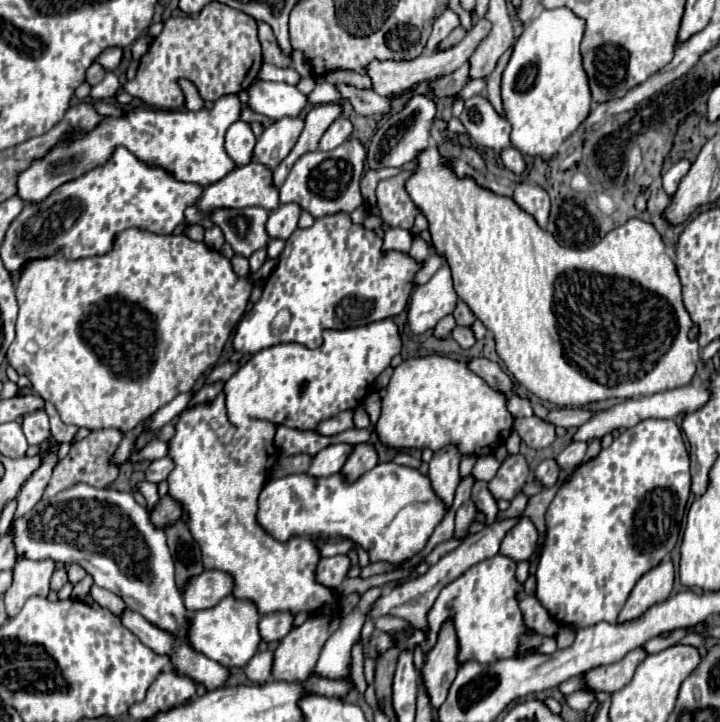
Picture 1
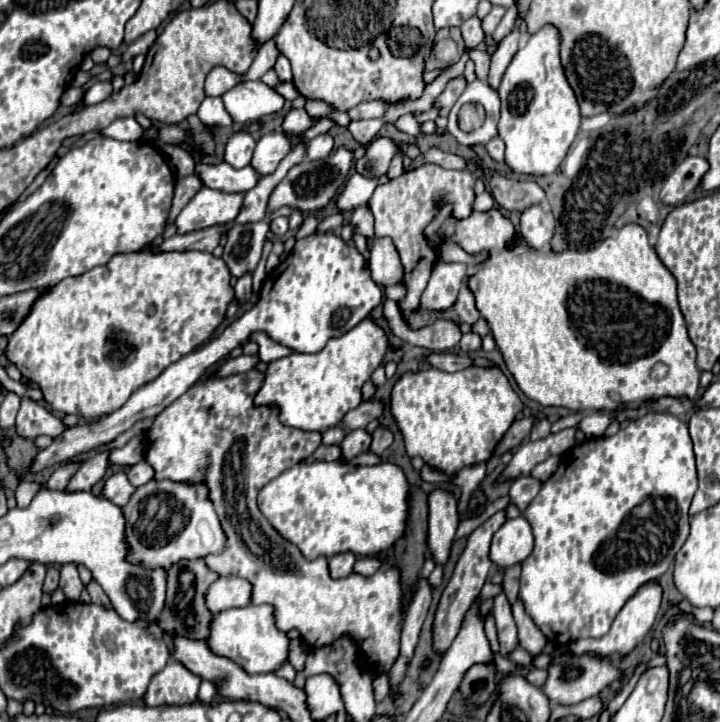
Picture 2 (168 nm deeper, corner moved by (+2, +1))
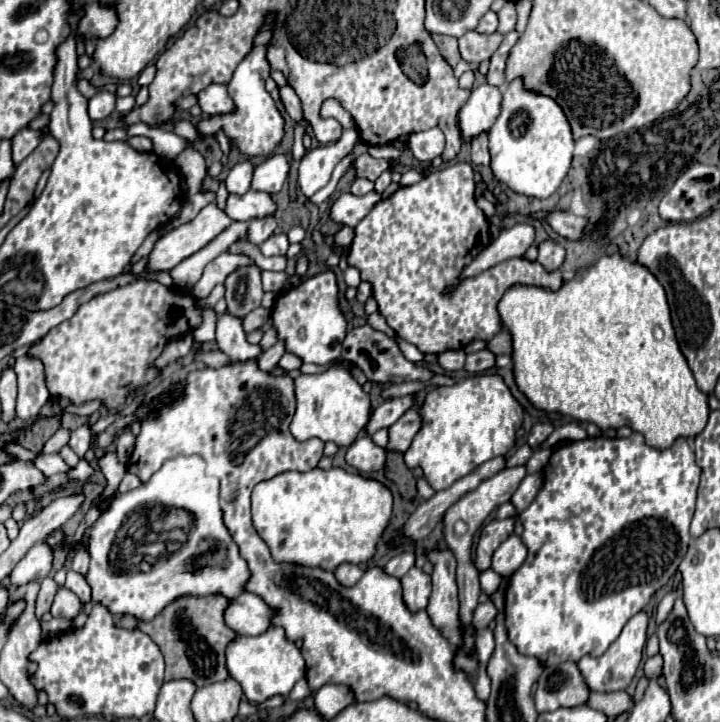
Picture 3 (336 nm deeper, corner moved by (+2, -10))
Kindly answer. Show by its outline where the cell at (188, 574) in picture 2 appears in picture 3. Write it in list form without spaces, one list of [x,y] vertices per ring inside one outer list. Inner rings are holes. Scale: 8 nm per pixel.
[[[221,595],[211,597],[181,597],[169,607],[165,607],[153,621],[149,623],[137,621],[130,615],[118,619],[117,626],[137,628],[149,635],[165,657],[165,681],[189,679],[197,687],[205,687],[217,681],[225,681],[229,671],[225,667],[225,647],[237,637],[233,629],[229,629],[223,621],[227,601]]]

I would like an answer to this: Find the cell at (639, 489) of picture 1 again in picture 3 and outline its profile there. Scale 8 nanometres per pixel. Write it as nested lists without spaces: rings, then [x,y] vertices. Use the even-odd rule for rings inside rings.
[[[633,433],[627,439],[587,437],[581,441],[565,441],[551,453],[551,457],[545,463],[541,473],[543,473],[543,485],[541,485],[537,497],[523,513],[519,513],[519,519],[523,523],[521,539],[529,553],[527,553],[525,563],[509,577],[507,591],[505,591],[505,623],[507,623],[509,639],[517,647],[517,651],[521,651],[521,655],[537,657],[543,667],[557,667],[557,663],[565,663],[565,661],[577,663],[583,655],[601,657],[609,649],[609,645],[619,637],[625,623],[635,613],[639,613],[649,603],[653,593],[657,589],[661,589],[675,575],[675,571],[687,551],[687,545],[691,541],[689,523],[691,523],[691,517],[695,511],[695,497],[697,497],[701,469],[695,463],[693,445],[689,441],[679,439],[673,447],[659,451],[659,449],[649,447],[641,433]]]

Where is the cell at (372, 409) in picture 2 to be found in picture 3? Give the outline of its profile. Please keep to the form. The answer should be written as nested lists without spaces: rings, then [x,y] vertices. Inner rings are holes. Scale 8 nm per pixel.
[[[407,395],[407,397],[403,397],[403,399],[387,399],[385,403],[381,403],[381,405],[373,411],[373,415],[371,415],[369,423],[367,423],[369,435],[373,435],[375,431],[379,431],[379,429],[383,429],[383,427],[389,429],[407,409],[413,407],[413,403],[415,403],[415,395]]]

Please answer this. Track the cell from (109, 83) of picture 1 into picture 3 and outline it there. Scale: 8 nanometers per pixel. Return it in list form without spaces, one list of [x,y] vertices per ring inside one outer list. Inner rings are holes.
[[[101,91],[89,99],[89,117],[93,121],[101,121],[115,111],[115,95],[109,91]]]

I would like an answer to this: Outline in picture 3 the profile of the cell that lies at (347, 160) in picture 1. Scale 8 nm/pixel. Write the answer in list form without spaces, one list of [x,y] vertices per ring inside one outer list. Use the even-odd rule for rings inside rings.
[[[265,217],[265,219],[253,219],[247,227],[245,239],[253,245],[261,245],[265,239],[269,239],[277,229],[277,217]]]

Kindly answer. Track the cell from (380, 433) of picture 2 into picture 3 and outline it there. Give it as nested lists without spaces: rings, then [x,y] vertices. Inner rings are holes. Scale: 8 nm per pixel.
[[[413,407],[393,427],[389,427],[389,445],[387,445],[387,449],[401,451],[401,453],[405,453],[409,449],[413,437],[421,429],[421,415],[419,413],[421,413],[421,407]]]

